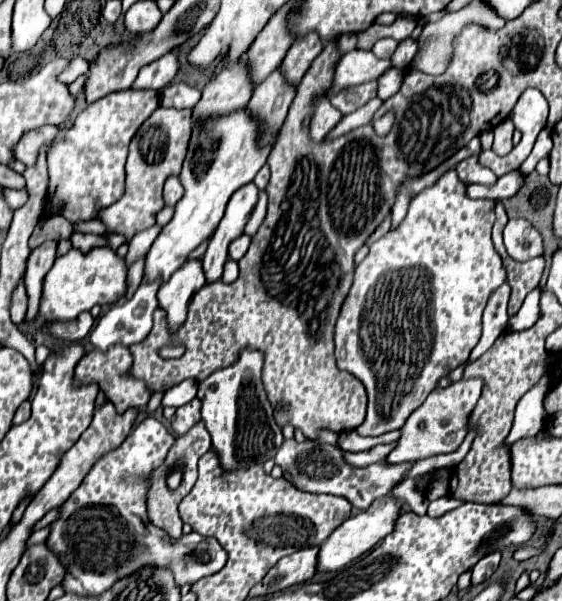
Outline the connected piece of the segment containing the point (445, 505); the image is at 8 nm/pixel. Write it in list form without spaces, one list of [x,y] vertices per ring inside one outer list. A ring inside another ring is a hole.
[[[442,495],[442,497],[434,499],[434,501],[430,501],[428,515],[430,515],[430,517],[440,517],[440,515],[444,515],[446,511],[450,511],[450,509],[454,509],[454,507],[458,507],[458,501],[450,495]]]

